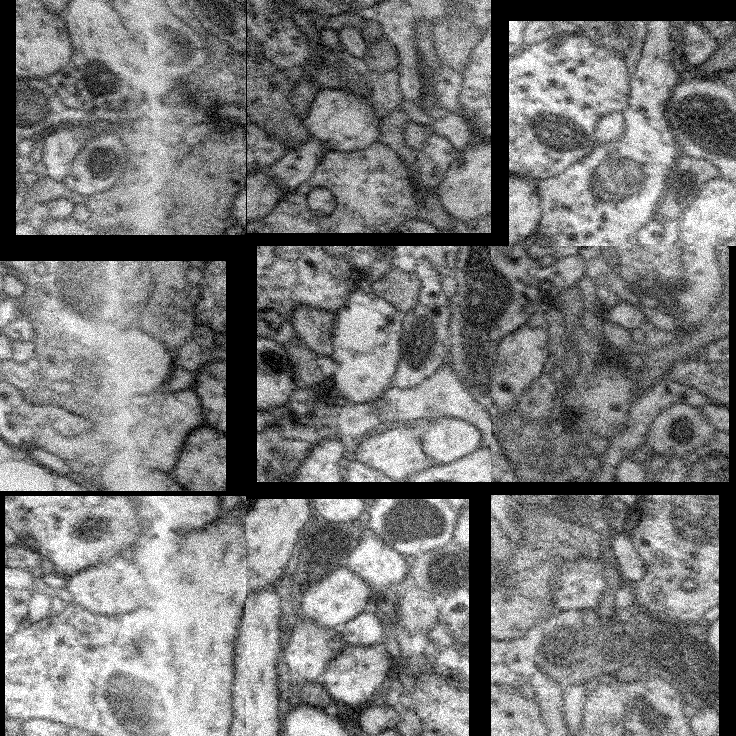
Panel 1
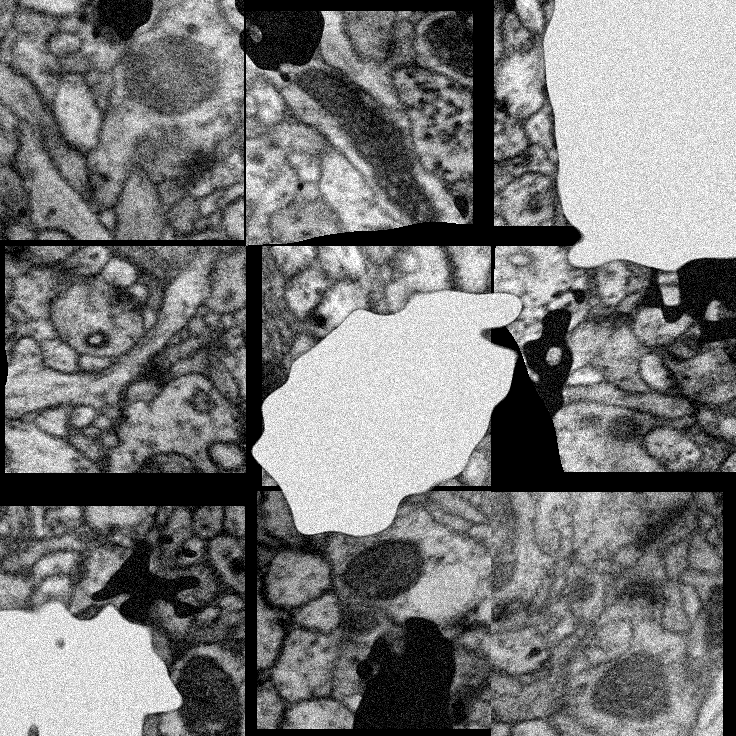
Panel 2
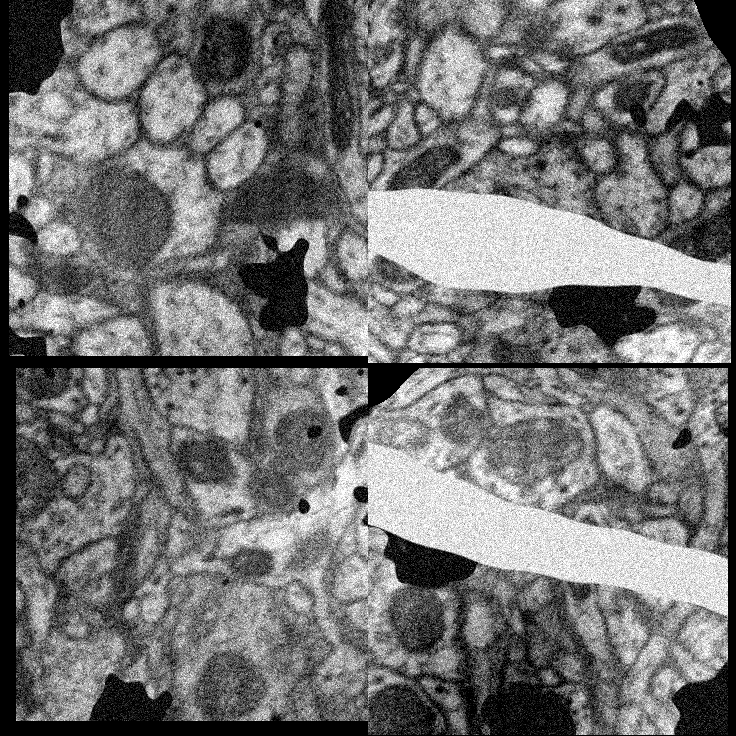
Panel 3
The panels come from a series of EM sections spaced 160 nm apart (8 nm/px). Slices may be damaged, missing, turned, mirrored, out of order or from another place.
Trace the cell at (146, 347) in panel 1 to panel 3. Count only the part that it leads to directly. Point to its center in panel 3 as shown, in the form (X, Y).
(119, 62)

